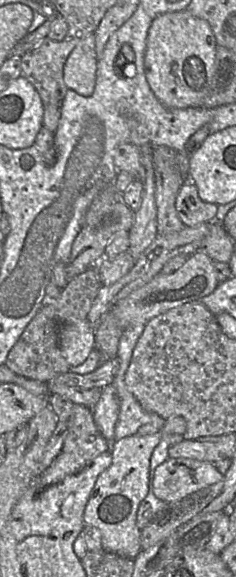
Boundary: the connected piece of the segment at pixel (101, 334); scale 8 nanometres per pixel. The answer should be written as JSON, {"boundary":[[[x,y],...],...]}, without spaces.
{"boundary":[[[107,316],[95,325],[95,347],[83,363],[71,366],[70,372],[87,374],[94,372],[106,361],[115,358],[119,345],[119,330],[111,316]]]}

